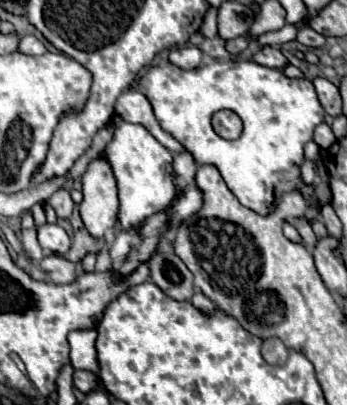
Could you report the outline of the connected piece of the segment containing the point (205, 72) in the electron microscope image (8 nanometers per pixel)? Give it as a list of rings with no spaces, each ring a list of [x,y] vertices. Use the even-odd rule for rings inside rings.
[[[210,60],[208,64],[194,70],[184,70],[168,62],[164,66],[148,68],[140,78],[138,88],[150,100],[162,130],[172,134],[194,156],[198,164],[216,166],[226,186],[240,200],[240,204],[258,214],[272,212],[274,202],[282,192],[300,186],[304,144],[312,140],[314,128],[324,122],[326,114],[310,80],[290,80],[282,74],[282,70],[260,66],[252,60]],[[222,108],[230,108],[242,118],[244,130],[238,140],[224,140],[214,132],[210,120]]]

